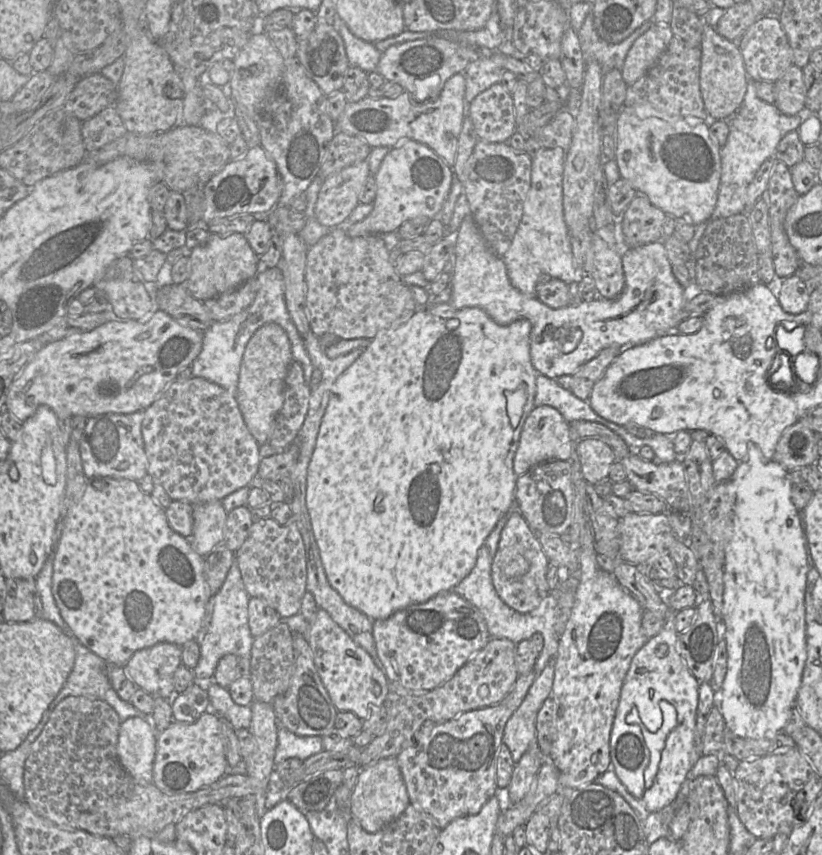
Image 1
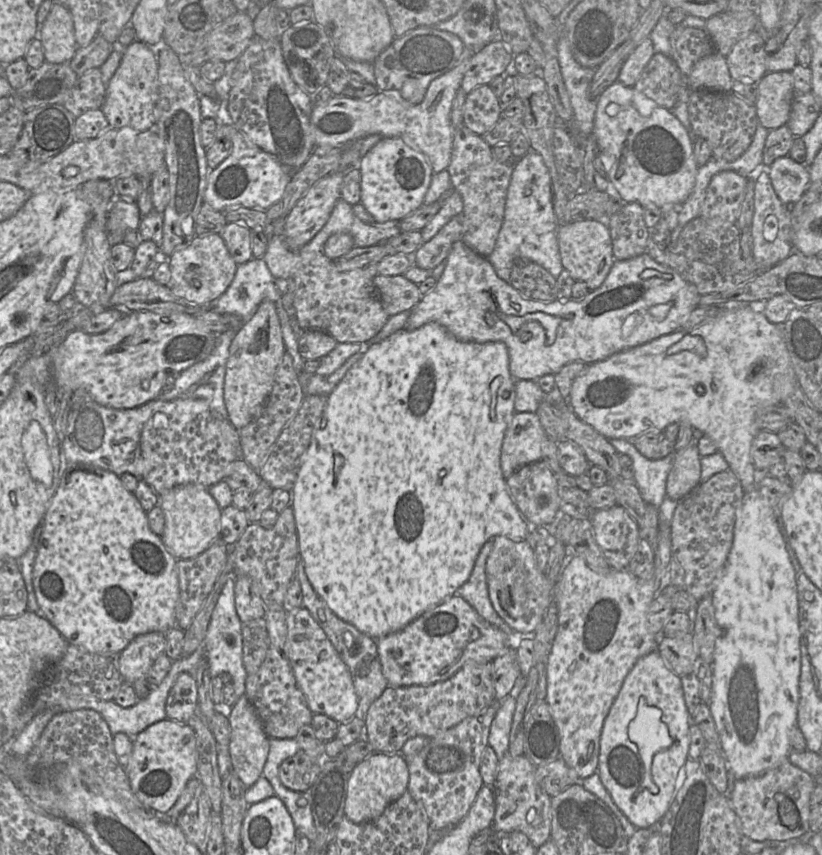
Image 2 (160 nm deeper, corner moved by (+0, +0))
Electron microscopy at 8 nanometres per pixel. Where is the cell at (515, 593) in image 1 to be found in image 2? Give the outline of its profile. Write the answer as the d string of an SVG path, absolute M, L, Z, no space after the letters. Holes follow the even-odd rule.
M660 525L658 537L655 543L655 572L651 579L641 580L633 576L628 570L611 569L608 572L599 572L592 569L587 562L580 556L570 556L565 567L560 573L559 579L556 583L551 582L547 576L538 568L535 553L529 543L525 540L514 541L505 536L497 536L494 538L494 547L486 561L486 581L488 586L488 593L491 604L497 614L505 621L505 623L517 634L526 634L535 632L539 623L543 619L544 613L552 602L557 606L558 614L558 629L553 641L551 650L549 652L547 663L545 667L546 672L546 702L550 708L552 718L557 726L559 732L559 757L573 770L579 781L597 773L598 759L600 752L600 735L604 720L607 717L609 710L617 697L623 681L629 671L639 658L650 653L656 649L659 637L652 633L647 626L647 611L655 597L655 592L659 588L660 581L665 574L666 568L669 566L672 558L672 545L671 545L671 529L670 525Z

